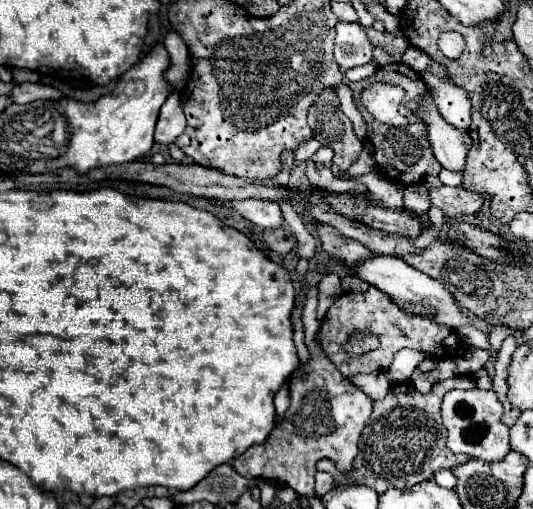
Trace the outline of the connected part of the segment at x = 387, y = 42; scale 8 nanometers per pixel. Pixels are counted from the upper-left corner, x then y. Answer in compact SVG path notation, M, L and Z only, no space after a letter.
M365 28L365 30L367 30L369 42L371 42L373 46L383 48L383 50L385 50L389 56L393 56L397 62L401 60L401 56L403 56L403 54L407 52L407 48L411 46L401 32L389 34L389 32L377 32L377 30L373 30L373 28Z

